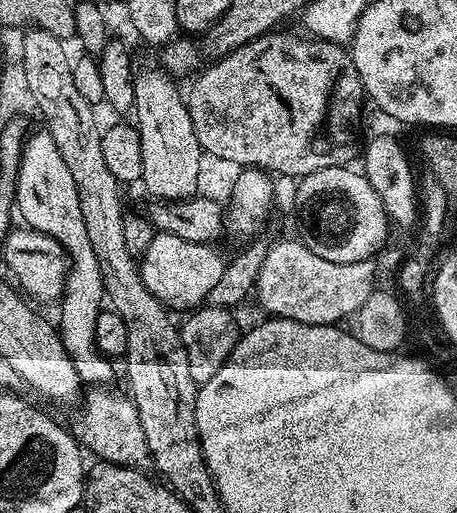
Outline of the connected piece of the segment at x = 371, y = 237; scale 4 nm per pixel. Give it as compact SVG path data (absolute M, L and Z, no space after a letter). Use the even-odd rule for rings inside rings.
M347 165L317 169L317 173L309 173L298 180L297 195L315 195L315 191L331 191L331 187L339 187L339 191L347 191L351 199L355 199L355 215L359 215L359 223L355 223L355 235L343 243L343 247L319 247L319 255L325 261L352 263L353 261L374 260L375 254L387 243L387 227L389 220L381 205L381 197L373 191L373 185L358 170L350 171Z

